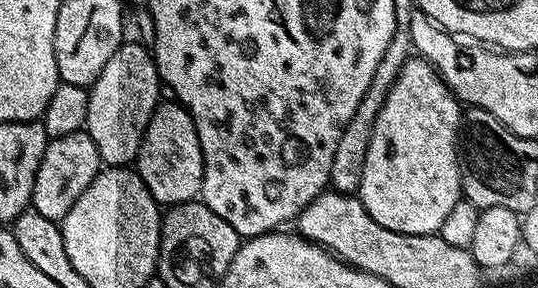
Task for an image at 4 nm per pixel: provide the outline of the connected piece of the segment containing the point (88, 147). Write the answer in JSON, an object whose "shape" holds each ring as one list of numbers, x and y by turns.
{"shape":[[87,131,54,137,43,151,43,163,39,163,39,171,35,175,33,200,31,208,39,211,39,215,47,215,47,219,60,222,75,207,75,199,91,187,91,179,101,172,103,162,91,135]]}

